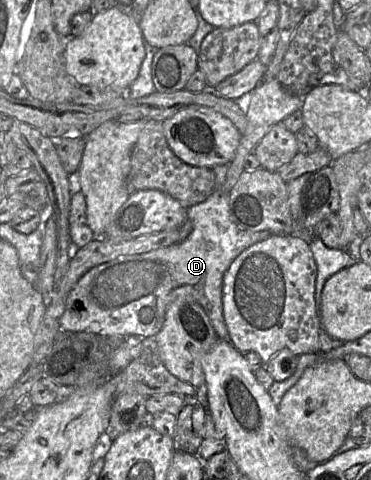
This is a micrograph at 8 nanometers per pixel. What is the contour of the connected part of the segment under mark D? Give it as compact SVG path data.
M228 167L213 168L215 190L205 201L187 209L192 231L184 240L142 254L119 256L86 272L67 297L61 329L103 336L155 337L162 329L168 306L179 297L191 296L205 311L218 338L230 341L223 317L224 274L240 253L271 234L243 230L232 220L229 193L223 190Z

